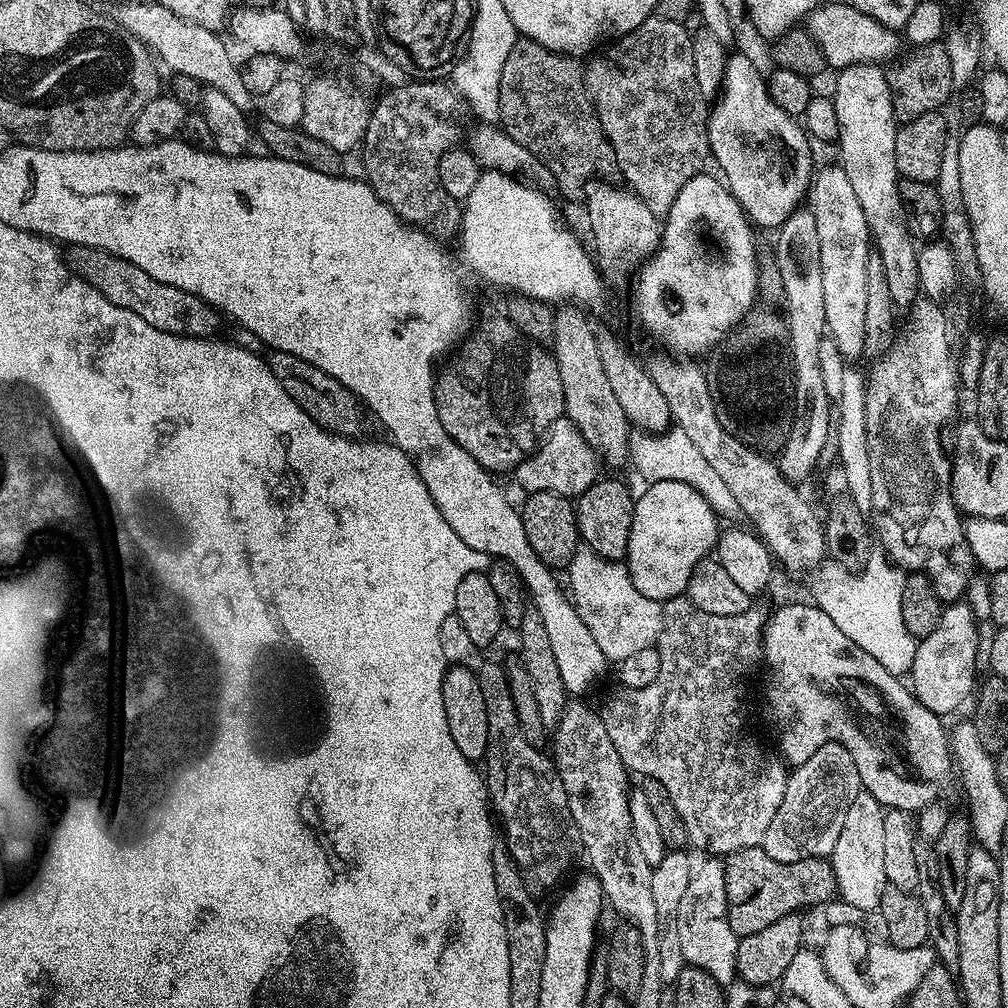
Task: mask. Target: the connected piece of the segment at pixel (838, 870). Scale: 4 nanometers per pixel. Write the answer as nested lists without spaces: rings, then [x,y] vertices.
[[[861,791],[846,810],[846,822],[842,822],[842,834],[834,842],[831,854],[832,869],[836,879],[839,899],[850,902],[867,912],[879,909],[884,889],[889,887],[886,869],[882,863],[882,822],[885,809],[866,791]]]

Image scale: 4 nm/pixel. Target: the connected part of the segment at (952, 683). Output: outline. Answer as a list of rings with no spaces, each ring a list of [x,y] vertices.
[[[967,602],[951,604],[941,611],[938,626],[934,626],[934,630],[917,643],[910,669],[912,695],[926,706],[926,710],[941,718],[947,717],[947,712],[962,707],[964,699],[973,695],[978,684],[976,659],[980,649],[980,626]]]

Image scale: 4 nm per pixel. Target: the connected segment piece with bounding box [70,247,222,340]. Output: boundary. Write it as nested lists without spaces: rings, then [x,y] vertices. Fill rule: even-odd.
[[[77,247],[73,252],[76,253],[70,264],[76,274],[94,286],[98,294],[114,302],[114,306],[122,306],[122,310],[138,314],[142,322],[150,322],[150,326],[175,336],[193,336],[195,340],[207,340],[219,333],[216,331],[220,328],[220,320],[222,321],[221,313],[202,298],[186,290],[178,290],[178,286],[166,286],[166,282],[150,278],[150,274],[146,274],[146,270],[141,270],[139,266],[134,266],[134,262],[103,252],[100,248]]]

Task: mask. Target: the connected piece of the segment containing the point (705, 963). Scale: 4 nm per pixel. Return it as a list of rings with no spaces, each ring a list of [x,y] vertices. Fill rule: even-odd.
[[[704,858],[692,869],[690,883],[682,902],[678,902],[676,915],[678,942],[682,942],[682,954],[691,967],[706,970],[721,986],[727,986],[737,979],[736,955],[739,939],[730,930],[728,921],[728,899],[726,898],[726,870],[724,860]]]

